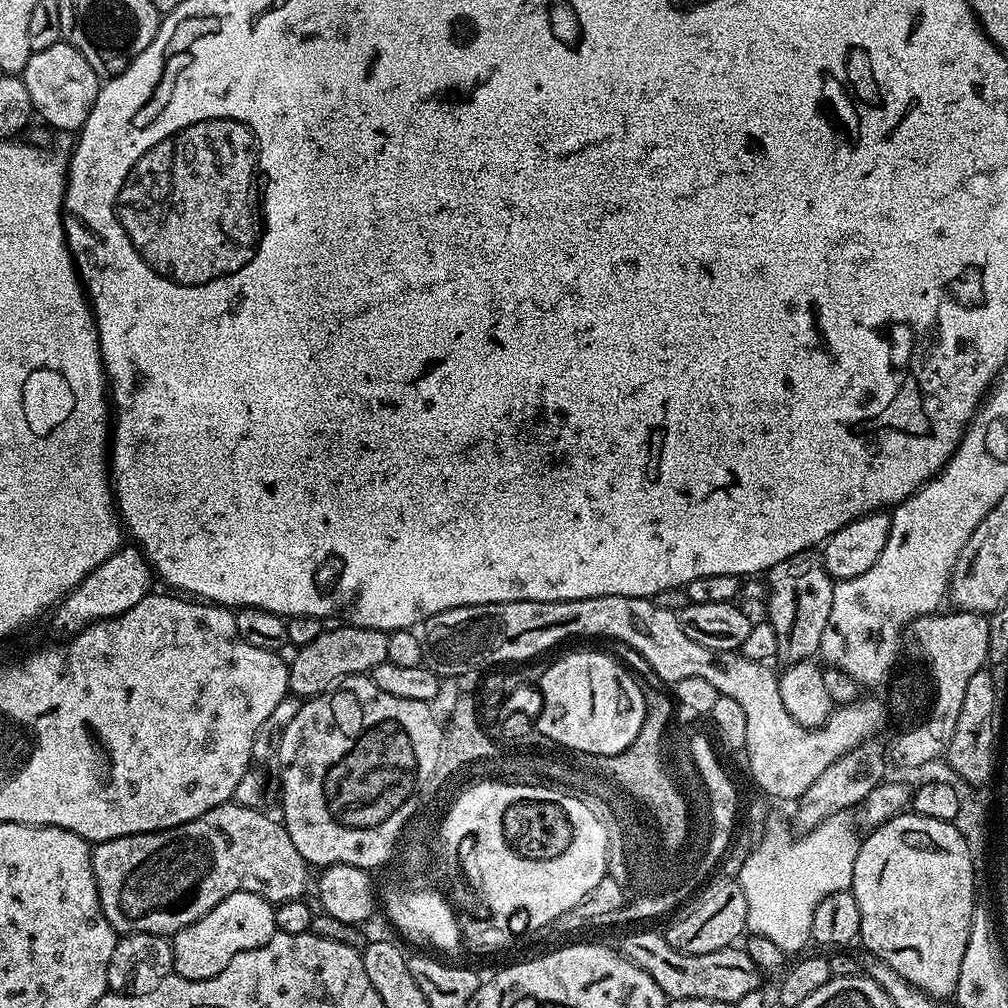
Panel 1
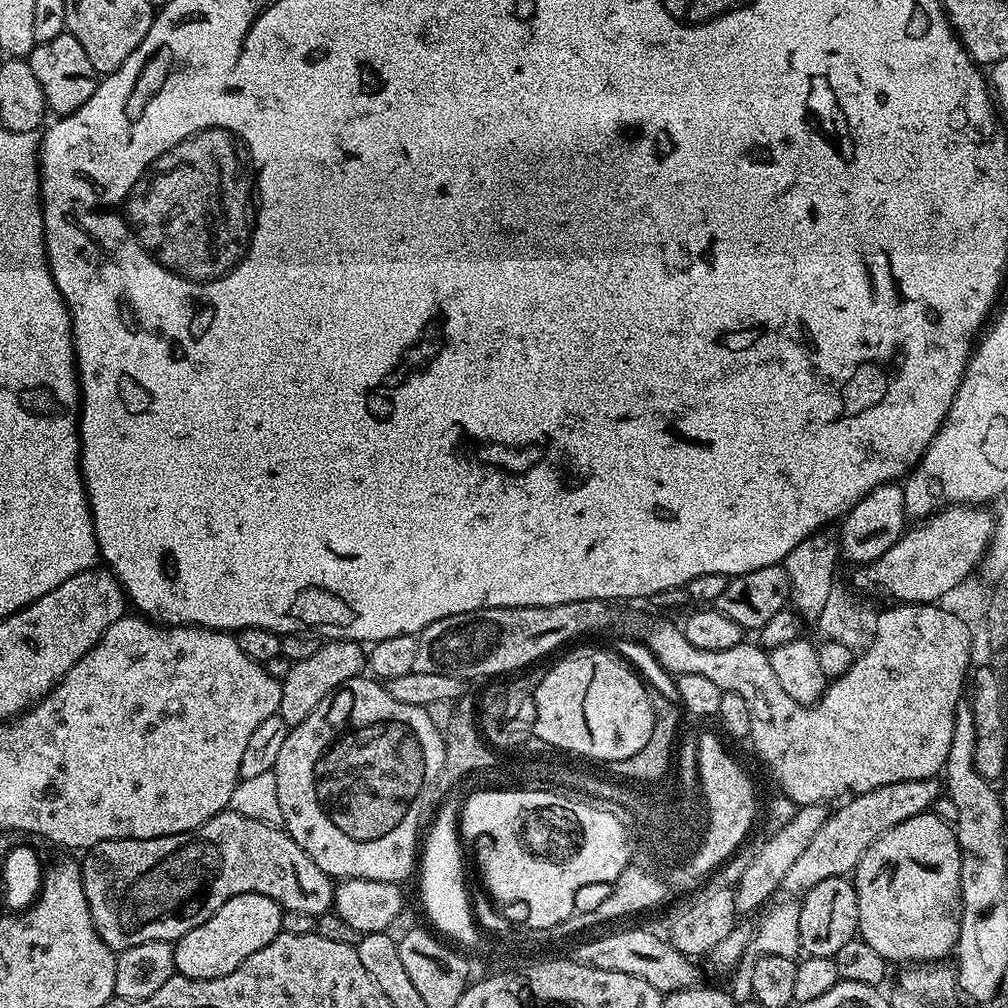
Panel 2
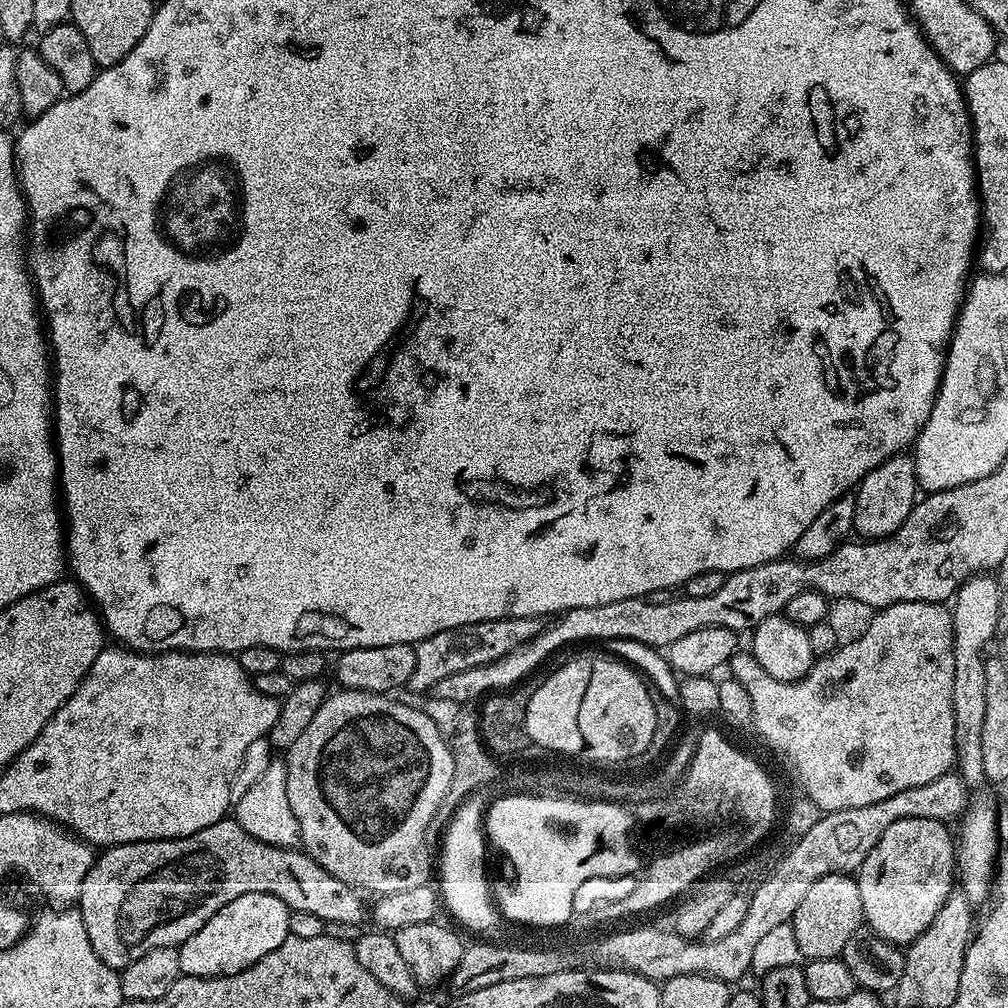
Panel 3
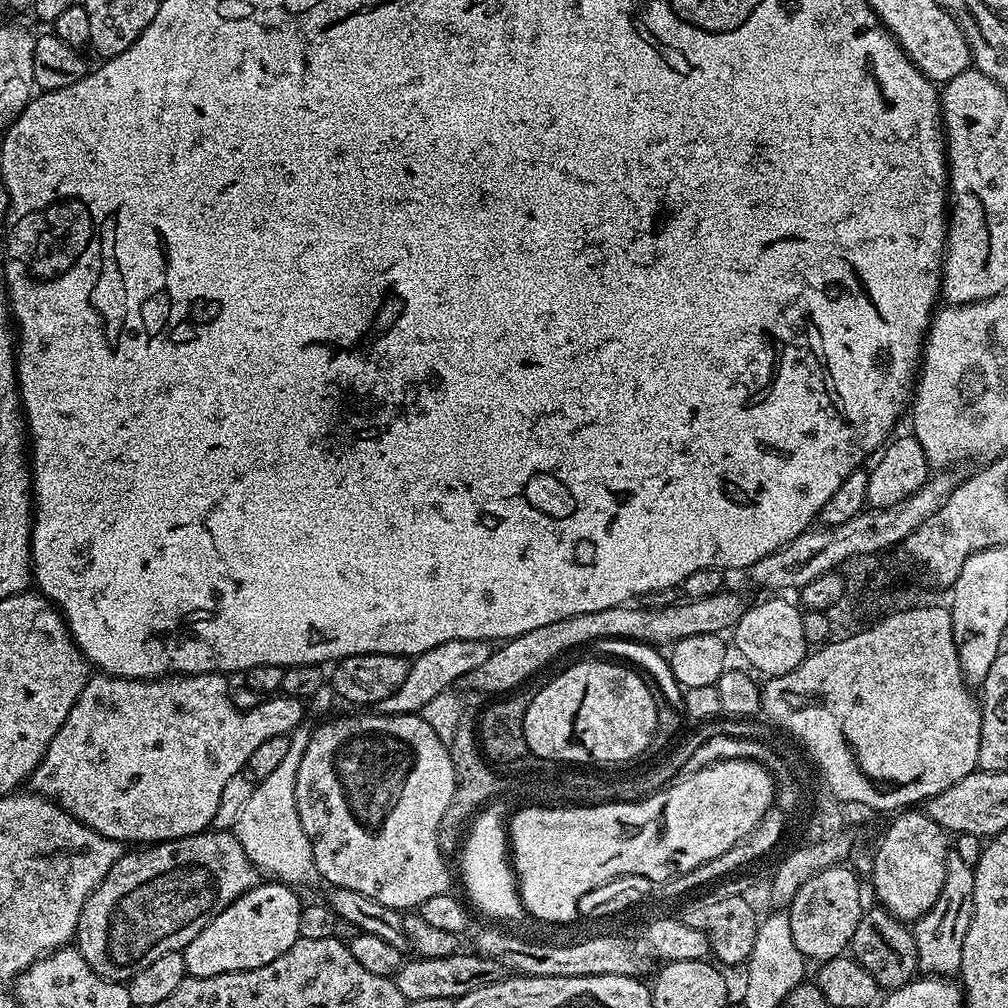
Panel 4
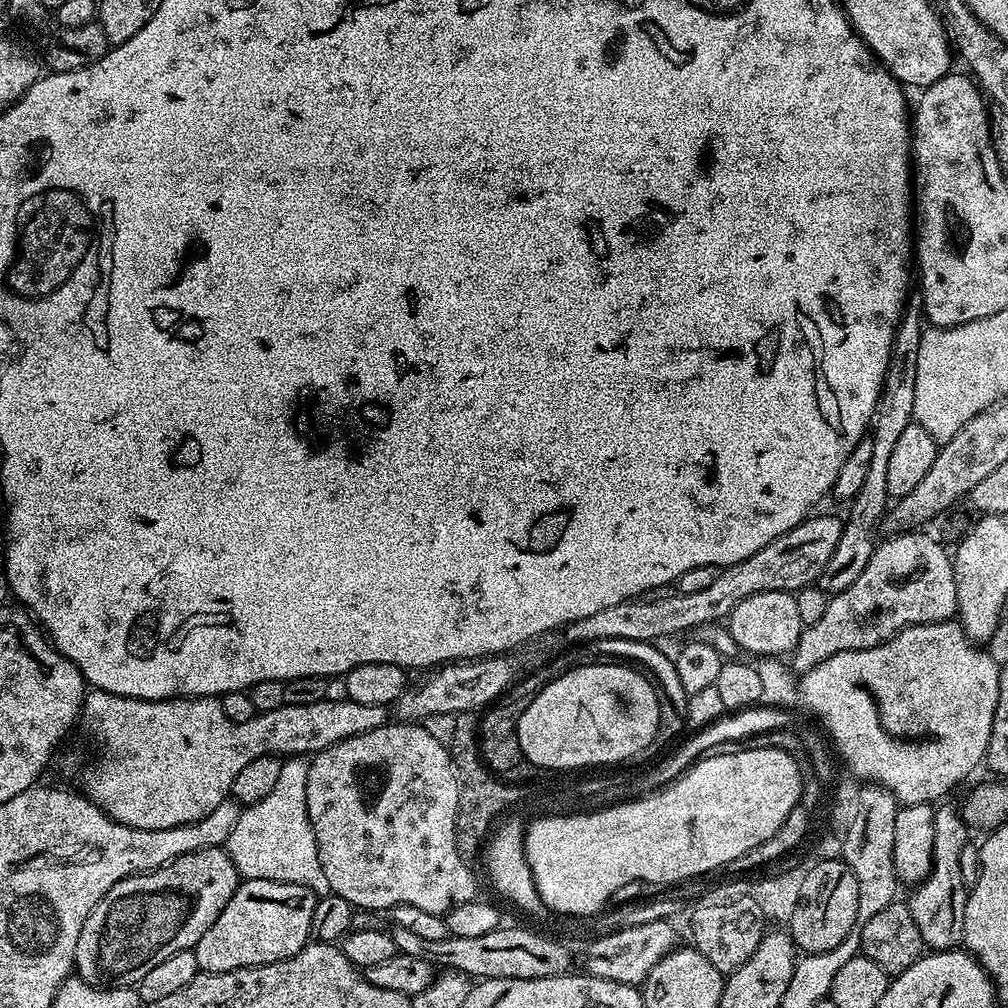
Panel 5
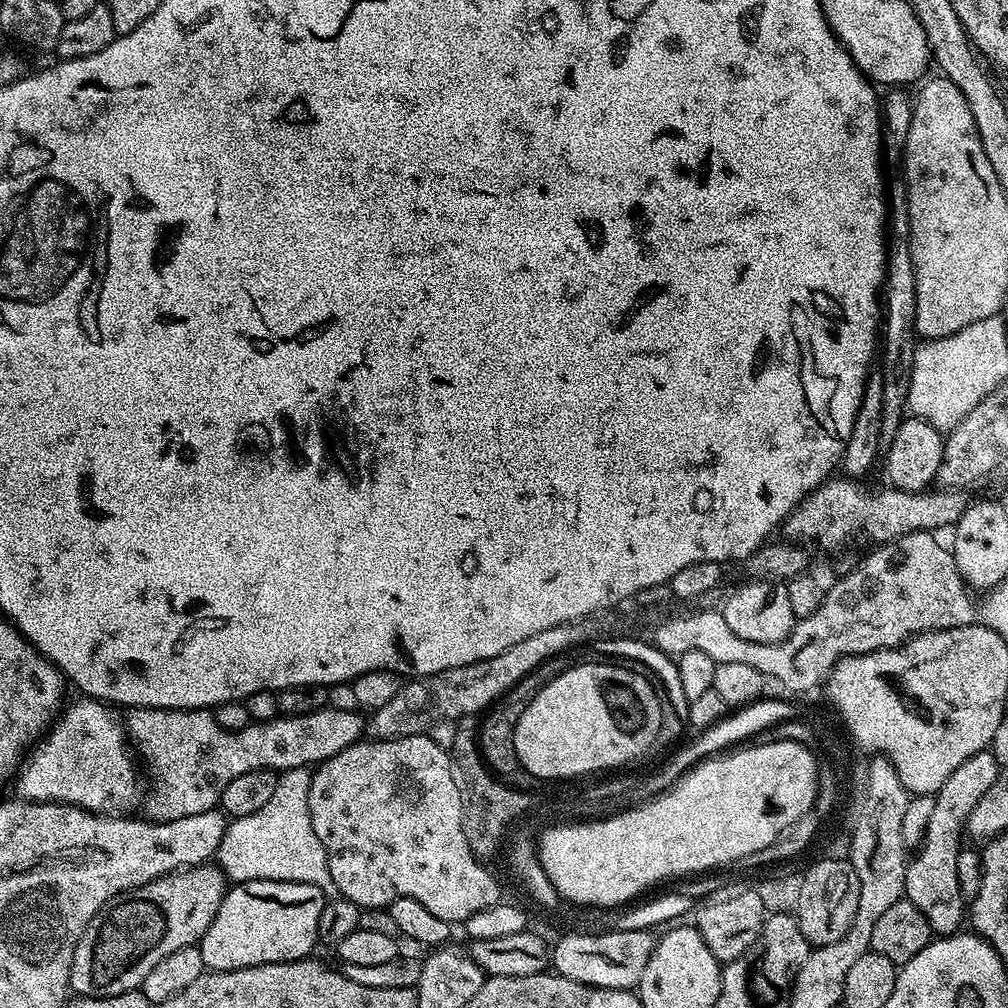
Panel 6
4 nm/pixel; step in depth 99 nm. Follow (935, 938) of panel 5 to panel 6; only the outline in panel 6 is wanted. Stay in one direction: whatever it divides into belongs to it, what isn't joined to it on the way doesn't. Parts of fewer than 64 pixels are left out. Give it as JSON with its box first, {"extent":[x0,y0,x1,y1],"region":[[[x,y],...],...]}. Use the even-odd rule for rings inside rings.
{"extent":[904,750,1002,934],"region":[[[985,750],[966,758],[940,789],[935,792],[934,810],[924,831],[920,848],[907,861],[904,878],[904,894],[907,900],[926,916],[926,921],[936,934],[955,934],[961,931],[966,920],[966,901],[958,886],[958,854],[962,850],[960,839],[965,839],[970,810],[978,806],[978,798],[994,786],[1002,765],[994,758],[991,750]]]}

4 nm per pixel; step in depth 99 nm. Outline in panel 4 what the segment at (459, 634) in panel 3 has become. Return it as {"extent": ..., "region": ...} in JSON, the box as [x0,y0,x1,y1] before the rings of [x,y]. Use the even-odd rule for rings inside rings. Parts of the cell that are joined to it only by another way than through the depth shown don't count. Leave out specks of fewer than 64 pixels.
{"extent":[378,640,493,716],"region":[[[487,640],[442,642],[442,646],[434,646],[434,650],[426,650],[411,661],[410,674],[406,674],[406,682],[402,682],[402,686],[398,686],[398,690],[394,690],[390,698],[382,698],[378,711],[382,714],[407,716],[419,714],[426,702],[447,693],[455,680],[463,681],[470,674],[470,670],[478,670],[478,666],[482,666],[482,662],[490,658],[493,650],[493,645]]]}

